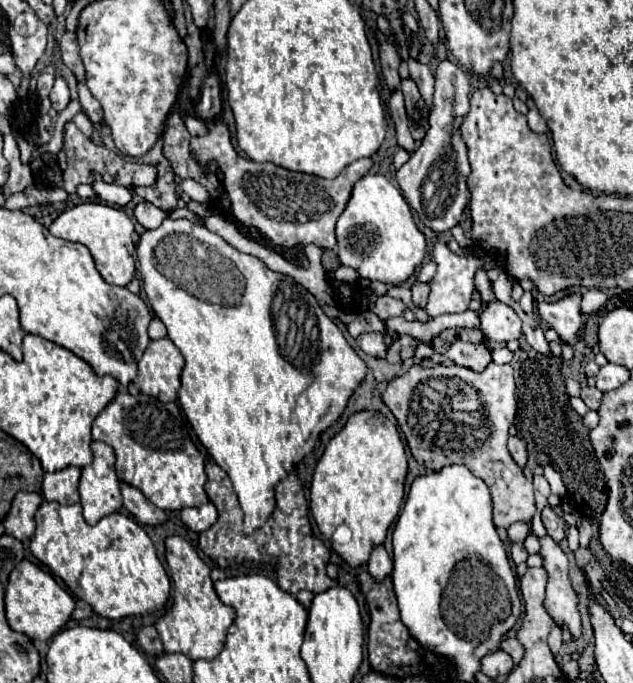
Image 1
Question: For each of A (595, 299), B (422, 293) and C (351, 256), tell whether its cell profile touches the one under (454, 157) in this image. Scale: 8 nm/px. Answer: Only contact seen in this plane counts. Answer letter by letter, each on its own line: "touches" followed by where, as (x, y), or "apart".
A: apart
B: apart
C: touches (403, 195)

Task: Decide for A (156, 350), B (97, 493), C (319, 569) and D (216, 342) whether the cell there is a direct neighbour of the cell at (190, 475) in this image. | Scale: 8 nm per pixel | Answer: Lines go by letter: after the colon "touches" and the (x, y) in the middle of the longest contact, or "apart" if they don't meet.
A: touches (157, 398)
B: touches (115, 457)
C: touches (205, 482)
D: touches (188, 422)

